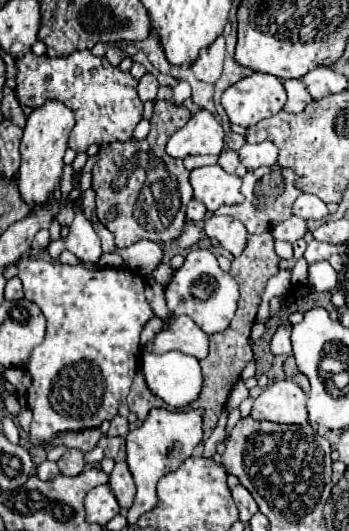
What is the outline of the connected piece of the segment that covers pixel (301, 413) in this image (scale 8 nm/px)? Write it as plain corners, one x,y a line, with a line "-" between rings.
289,378
279,380
263,390
253,402
251,418
281,424
307,424
307,396

